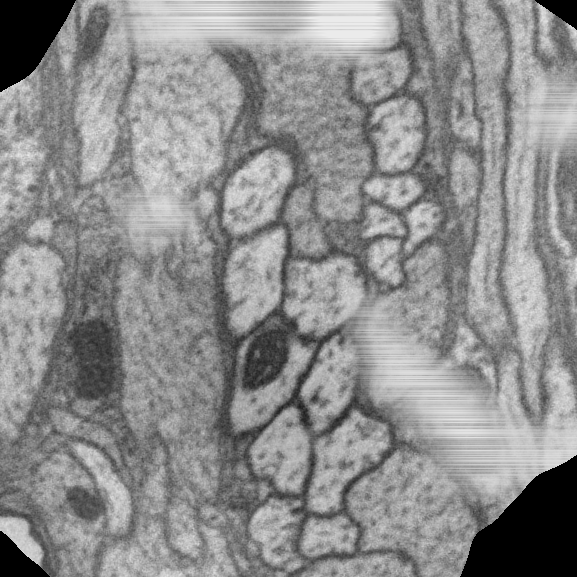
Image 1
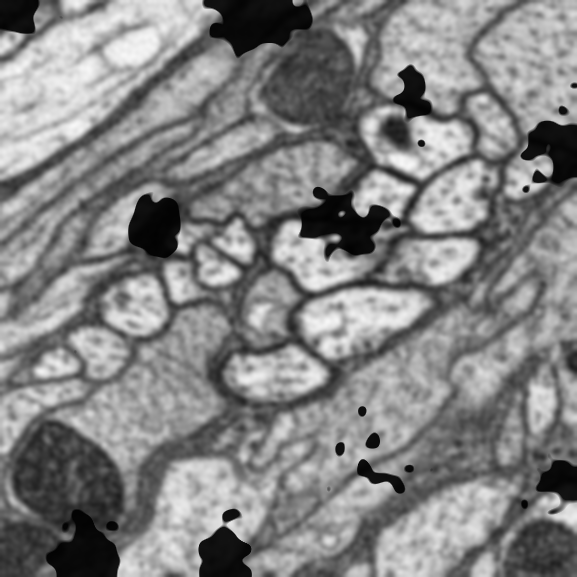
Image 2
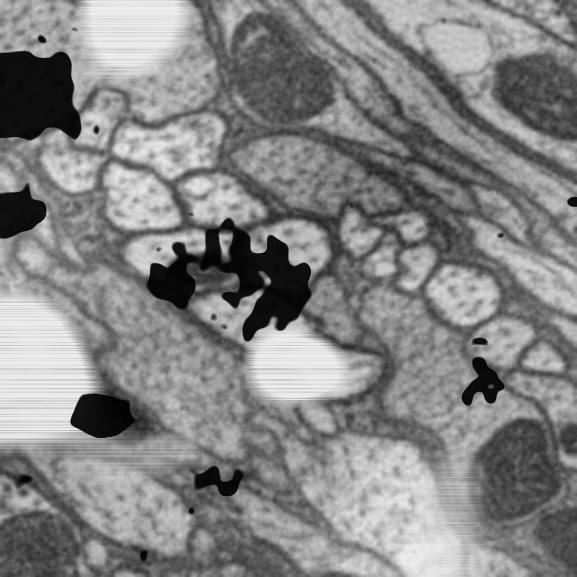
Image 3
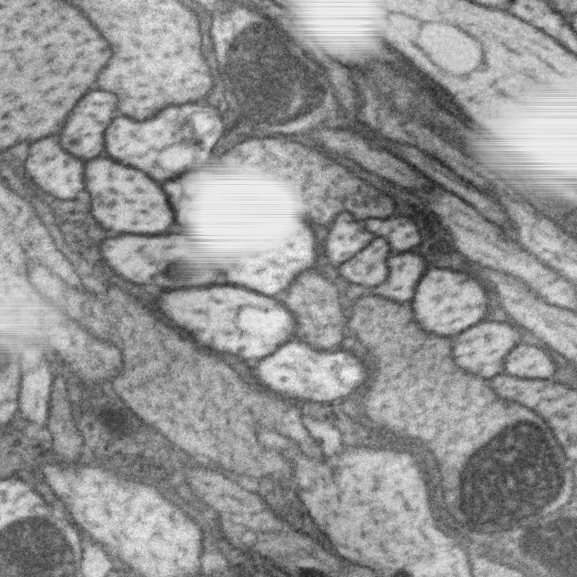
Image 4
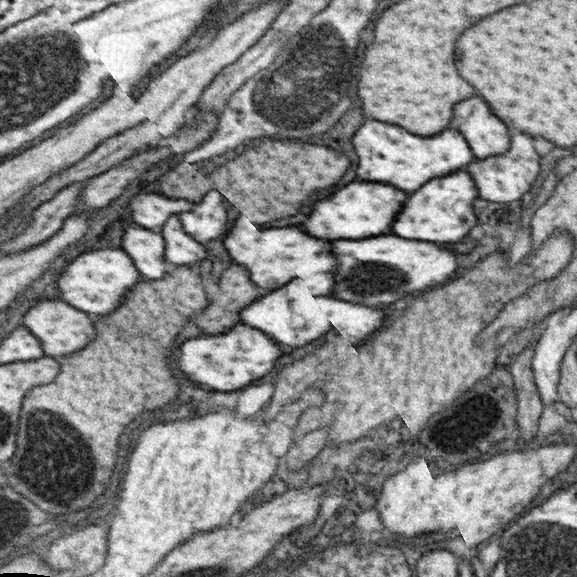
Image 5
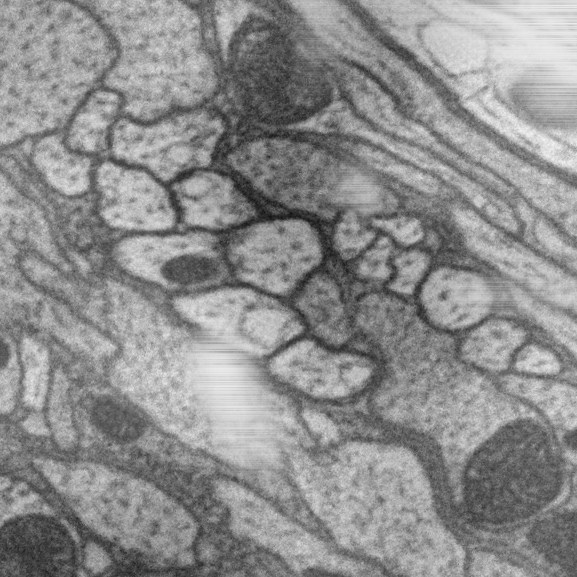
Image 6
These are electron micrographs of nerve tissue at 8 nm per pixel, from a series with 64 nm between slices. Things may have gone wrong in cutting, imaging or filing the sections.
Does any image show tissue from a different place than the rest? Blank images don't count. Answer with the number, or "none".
none

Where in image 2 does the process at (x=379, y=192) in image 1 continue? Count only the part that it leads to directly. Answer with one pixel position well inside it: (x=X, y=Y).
(x=176, y=274)

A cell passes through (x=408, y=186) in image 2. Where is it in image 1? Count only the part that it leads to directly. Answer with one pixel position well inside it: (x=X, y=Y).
(x=326, y=391)

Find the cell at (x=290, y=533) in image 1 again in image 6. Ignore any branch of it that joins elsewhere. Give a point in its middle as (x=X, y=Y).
(x=70, y=173)

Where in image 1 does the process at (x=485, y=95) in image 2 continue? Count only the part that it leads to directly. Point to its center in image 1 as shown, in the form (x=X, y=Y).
(x=325, y=534)

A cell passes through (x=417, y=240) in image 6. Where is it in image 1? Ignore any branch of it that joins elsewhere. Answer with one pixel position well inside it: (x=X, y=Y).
(x=424, y=219)

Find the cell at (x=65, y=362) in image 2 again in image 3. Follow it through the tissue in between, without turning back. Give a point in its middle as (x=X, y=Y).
(x=544, y=358)

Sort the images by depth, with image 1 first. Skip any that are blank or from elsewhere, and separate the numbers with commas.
1, 5, 3, 6, 4, 2

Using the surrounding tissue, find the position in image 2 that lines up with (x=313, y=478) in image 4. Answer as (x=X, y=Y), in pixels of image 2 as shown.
(x=263, y=478)

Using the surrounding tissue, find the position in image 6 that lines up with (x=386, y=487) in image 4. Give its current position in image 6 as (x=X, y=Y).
(x=386, y=487)

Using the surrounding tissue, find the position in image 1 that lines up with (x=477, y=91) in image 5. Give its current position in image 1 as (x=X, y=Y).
(x=354, y=557)

